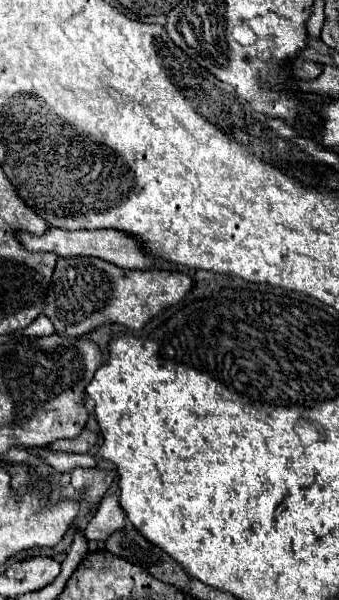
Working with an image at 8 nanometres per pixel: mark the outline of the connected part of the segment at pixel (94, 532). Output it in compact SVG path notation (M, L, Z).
M109 494L101 500L95 516L89 520L85 528L85 538L103 542L103 538L109 538L117 528L123 528L125 524L125 512L119 504L117 494Z

